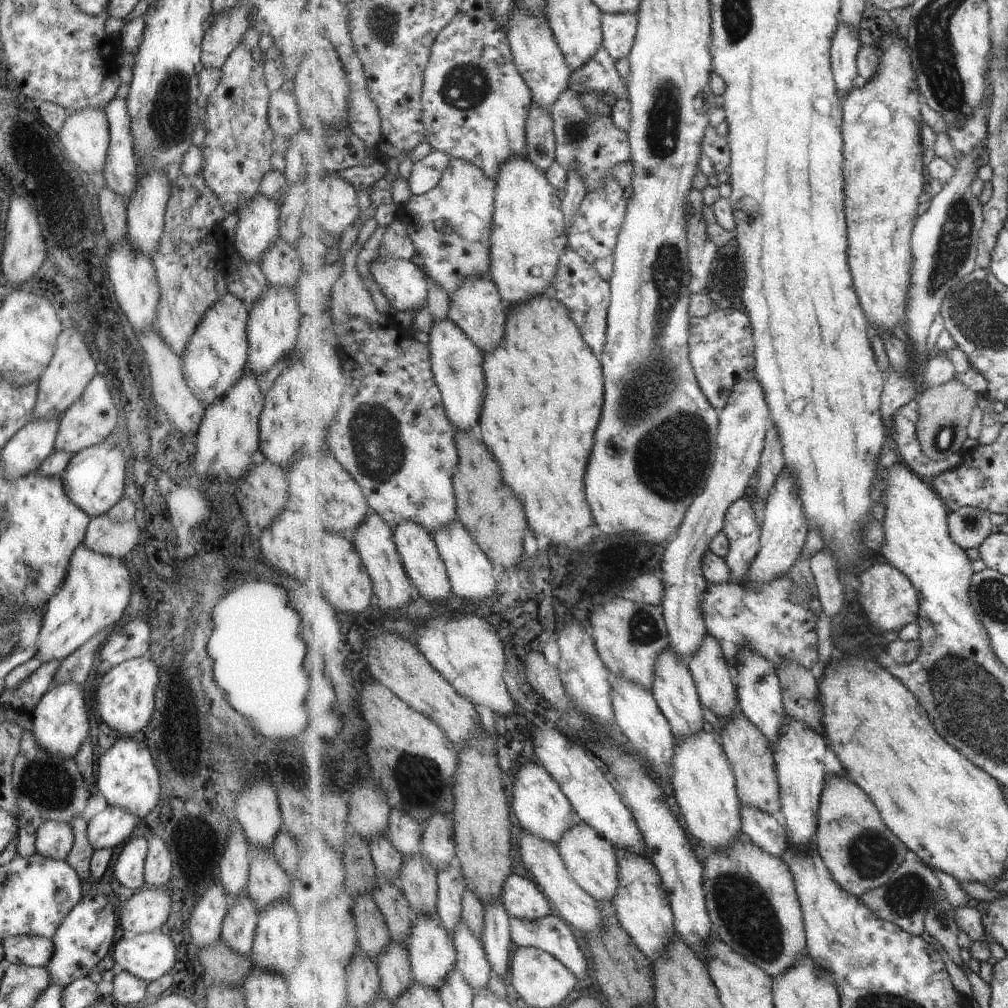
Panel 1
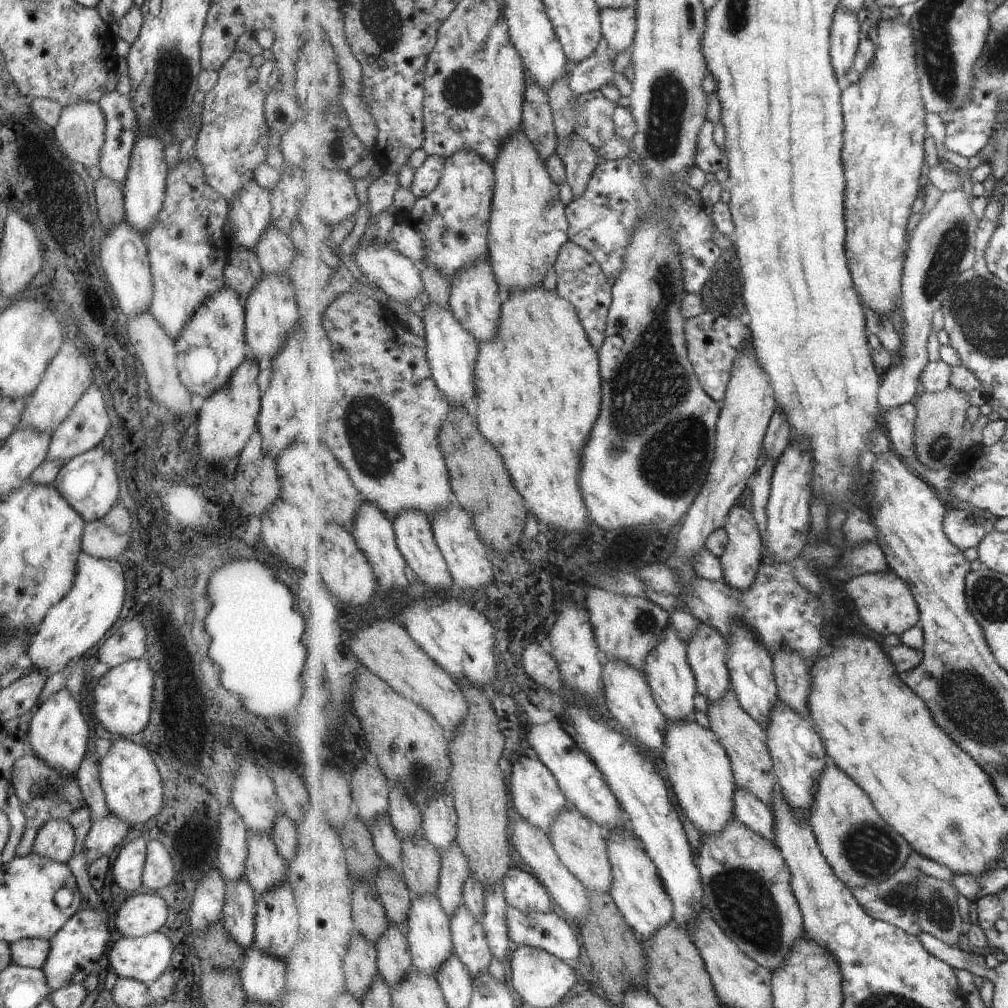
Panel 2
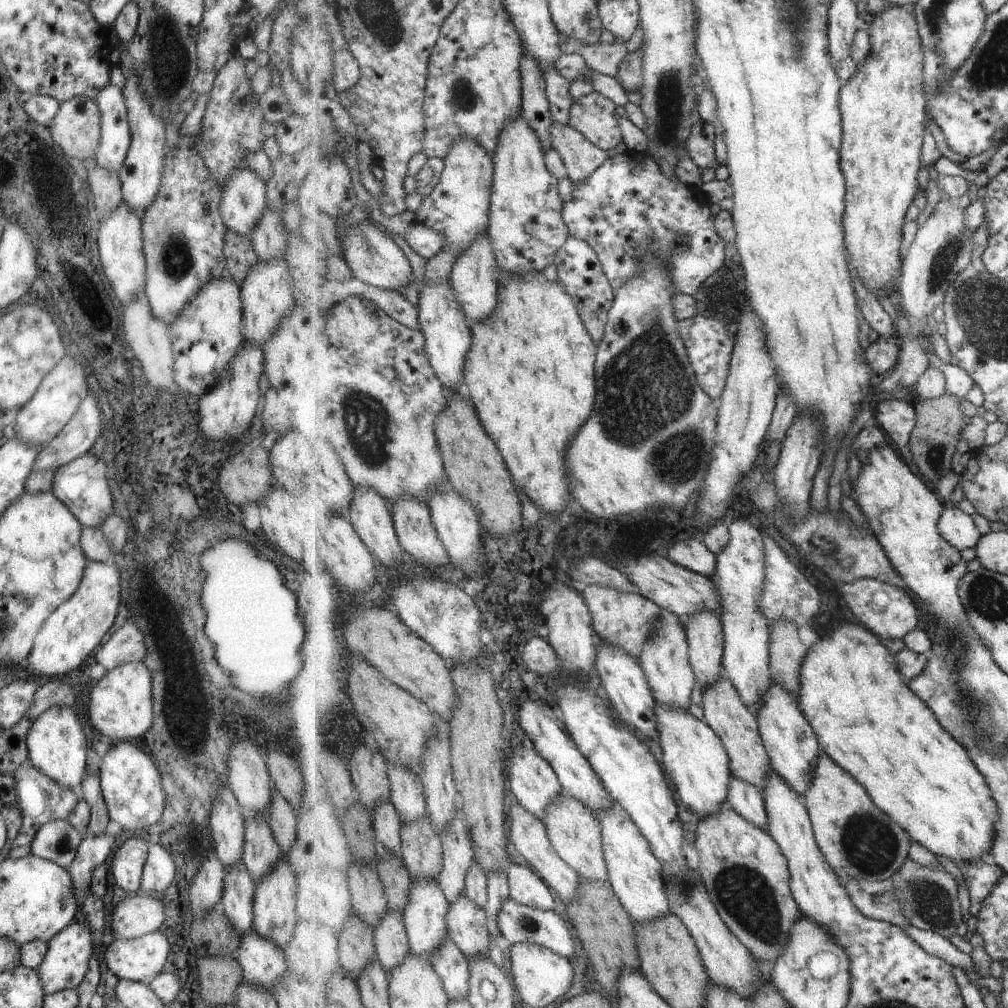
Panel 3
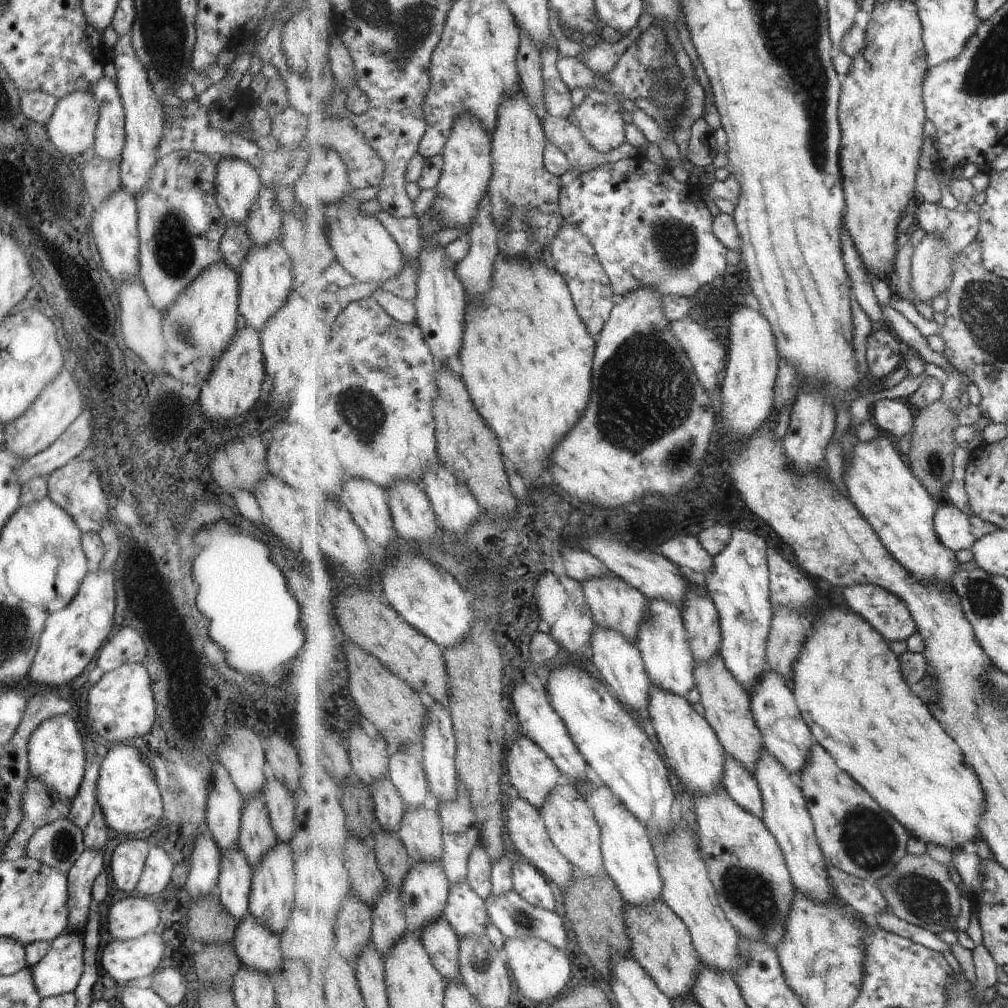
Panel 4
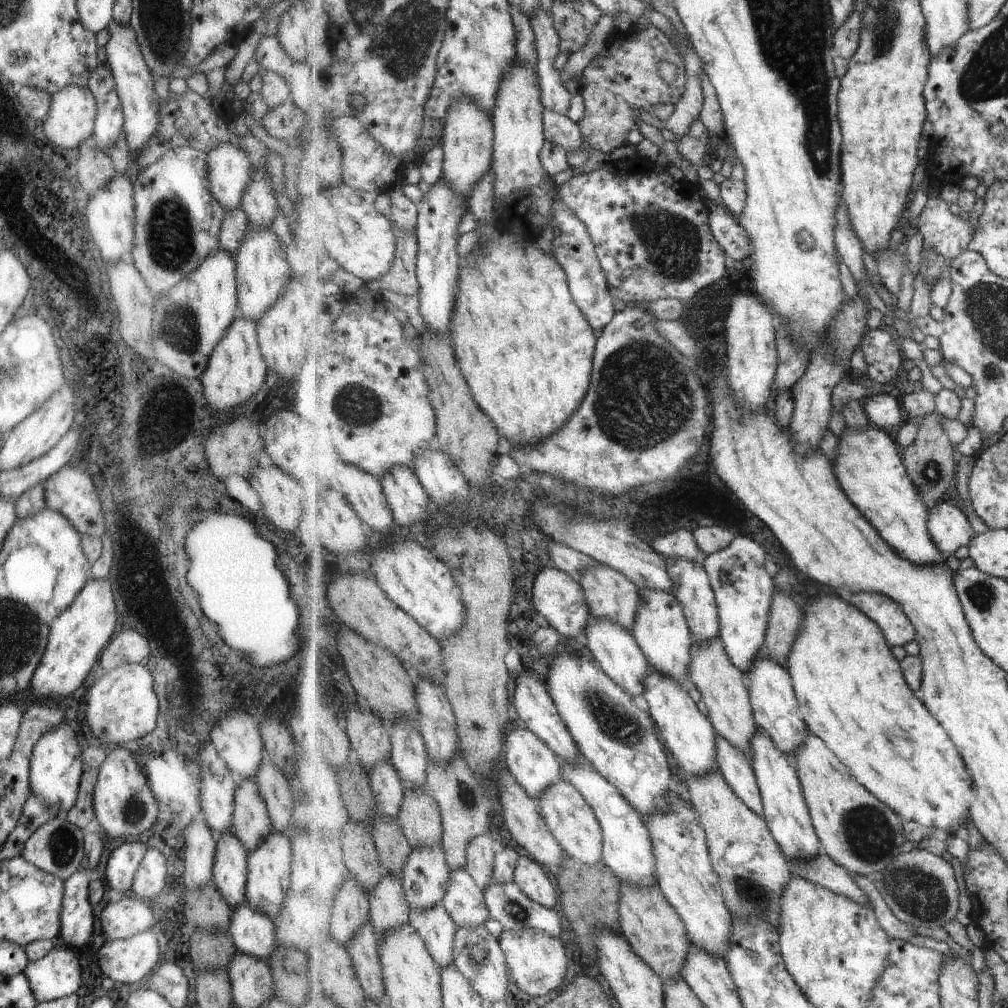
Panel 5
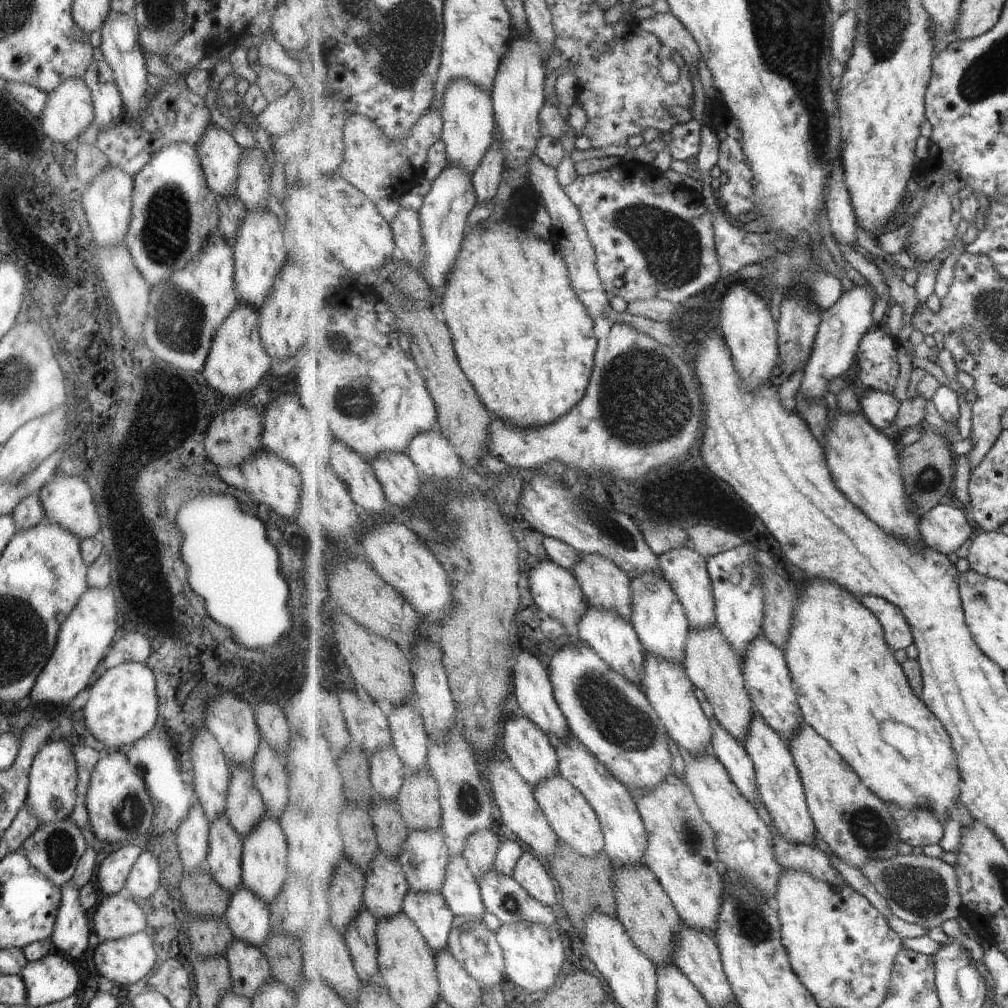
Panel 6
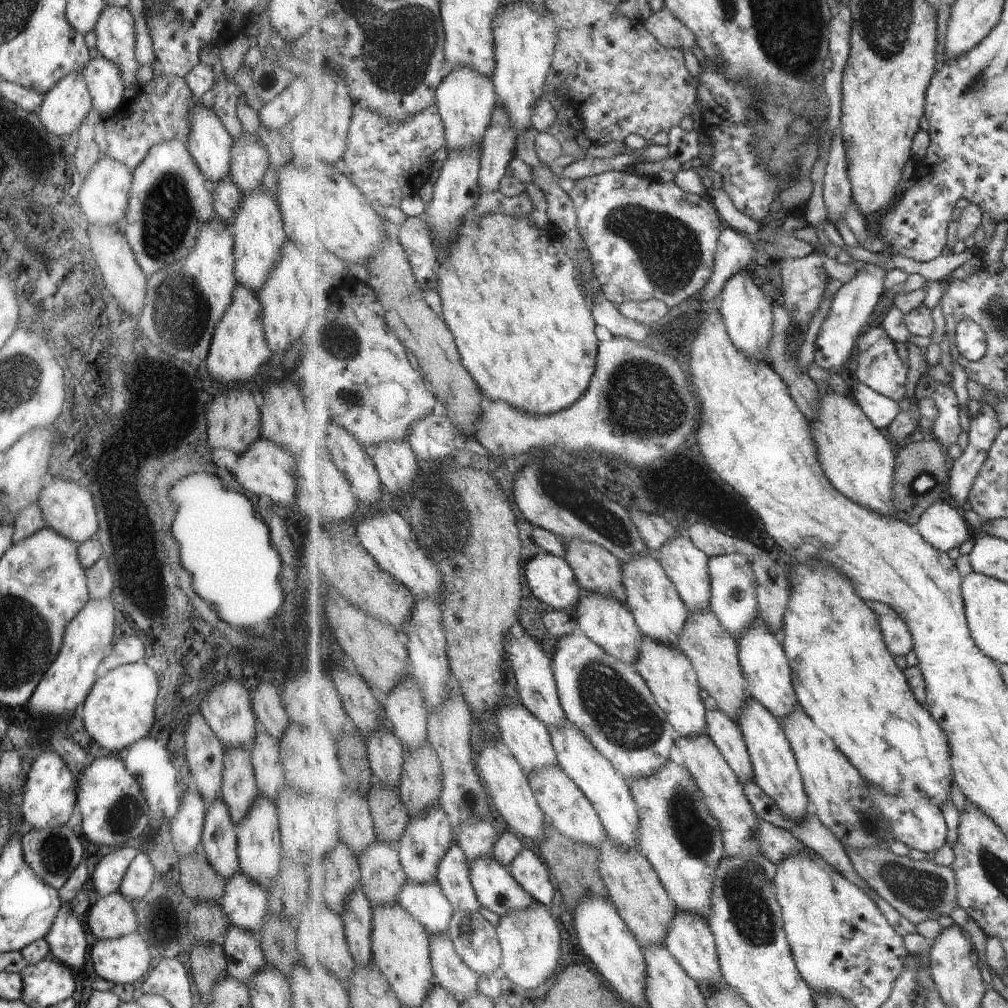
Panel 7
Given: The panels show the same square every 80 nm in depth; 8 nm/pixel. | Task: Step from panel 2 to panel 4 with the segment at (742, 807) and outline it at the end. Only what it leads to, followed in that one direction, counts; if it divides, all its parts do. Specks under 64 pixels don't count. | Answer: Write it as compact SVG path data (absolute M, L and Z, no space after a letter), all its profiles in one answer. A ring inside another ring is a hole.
M727 750L725 758L723 786L745 810L762 820L765 812L764 798L755 775Z

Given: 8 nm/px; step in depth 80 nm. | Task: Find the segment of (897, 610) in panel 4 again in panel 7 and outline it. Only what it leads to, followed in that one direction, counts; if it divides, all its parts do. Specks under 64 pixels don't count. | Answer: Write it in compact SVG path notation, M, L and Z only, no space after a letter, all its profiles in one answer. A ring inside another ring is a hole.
M868 601L880 616L881 628L883 628L885 642L894 656L905 656L914 650L914 638L908 624L897 614L893 607L877 601Z

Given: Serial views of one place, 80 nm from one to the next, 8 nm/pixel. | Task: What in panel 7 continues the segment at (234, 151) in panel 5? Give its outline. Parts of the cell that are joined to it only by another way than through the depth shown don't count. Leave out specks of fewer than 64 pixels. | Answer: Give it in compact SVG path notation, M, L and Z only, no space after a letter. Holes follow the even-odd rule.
M201 100L193 103L186 114L186 121L189 125L187 138L184 139L187 150L199 167L201 174L205 178L205 182L209 185L211 182L215 184L225 175L229 177L229 155L232 145L233 136L230 135L225 127L221 124L217 113L205 107Z

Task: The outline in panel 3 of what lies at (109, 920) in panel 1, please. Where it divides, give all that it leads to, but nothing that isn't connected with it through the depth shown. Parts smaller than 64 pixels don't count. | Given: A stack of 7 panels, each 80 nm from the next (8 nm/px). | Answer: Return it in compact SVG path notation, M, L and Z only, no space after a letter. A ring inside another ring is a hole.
M77 916L73 922L48 940L45 956L34 968L37 971L39 984L45 995L60 990L74 989L83 980L92 953L92 933L86 922L81 921Z

